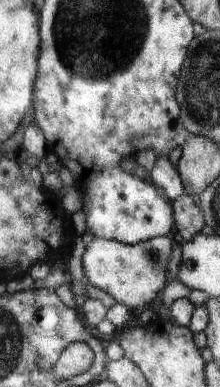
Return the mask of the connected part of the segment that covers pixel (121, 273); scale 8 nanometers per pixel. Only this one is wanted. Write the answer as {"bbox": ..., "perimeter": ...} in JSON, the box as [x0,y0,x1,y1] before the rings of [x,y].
{"bbox":[82,236,172,313],"perimeter":[[[166,236],[154,237],[138,245],[95,237],[82,256],[84,280],[110,294],[116,303],[140,313],[140,308],[146,308],[166,284],[170,252],[172,244]]]}

